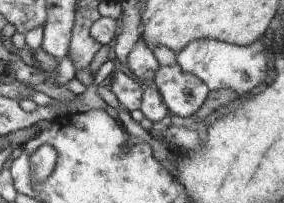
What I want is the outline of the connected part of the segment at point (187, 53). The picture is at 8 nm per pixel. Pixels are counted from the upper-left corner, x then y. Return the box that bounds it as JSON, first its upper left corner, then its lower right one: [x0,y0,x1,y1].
[176,39,267,96]

